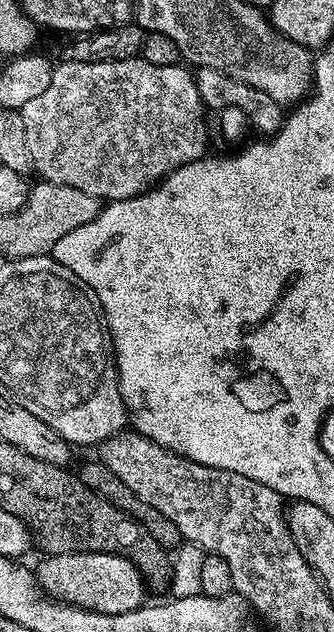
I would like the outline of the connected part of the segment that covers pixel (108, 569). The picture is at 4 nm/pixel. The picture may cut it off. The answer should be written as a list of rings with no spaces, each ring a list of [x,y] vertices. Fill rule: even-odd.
[[[71,552],[45,555],[43,559],[40,565],[35,565],[36,580],[53,600],[111,616],[145,607],[146,581],[134,562],[125,556],[109,552]]]

